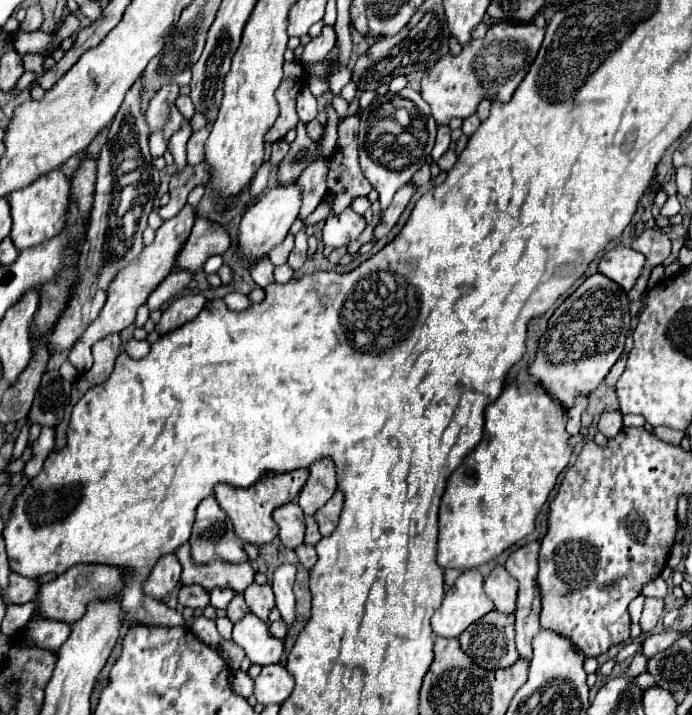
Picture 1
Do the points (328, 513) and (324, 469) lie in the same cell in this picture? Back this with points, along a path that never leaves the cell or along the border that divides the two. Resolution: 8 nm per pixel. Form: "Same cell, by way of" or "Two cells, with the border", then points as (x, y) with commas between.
Two cells, with the border (314, 516), (314, 513), (332, 497), (337, 489)

